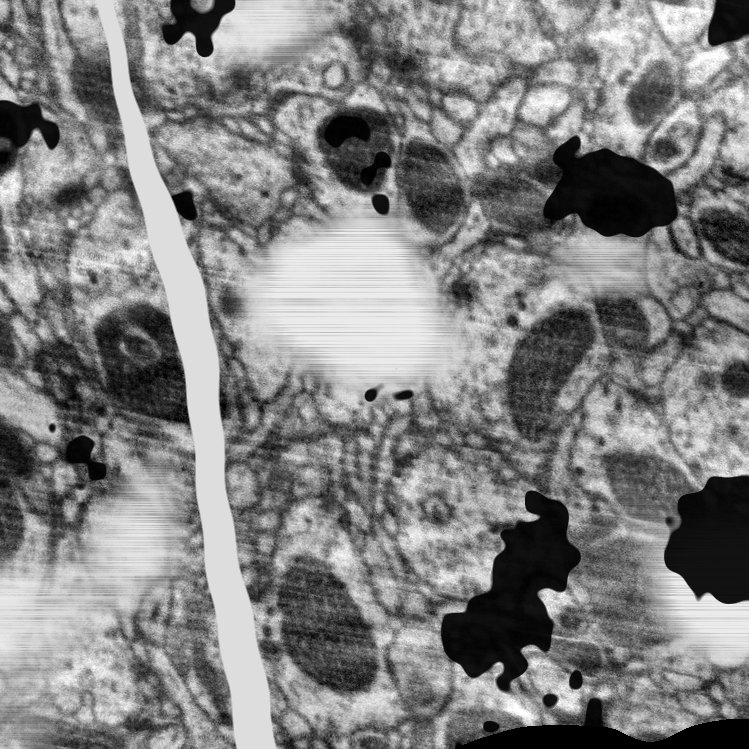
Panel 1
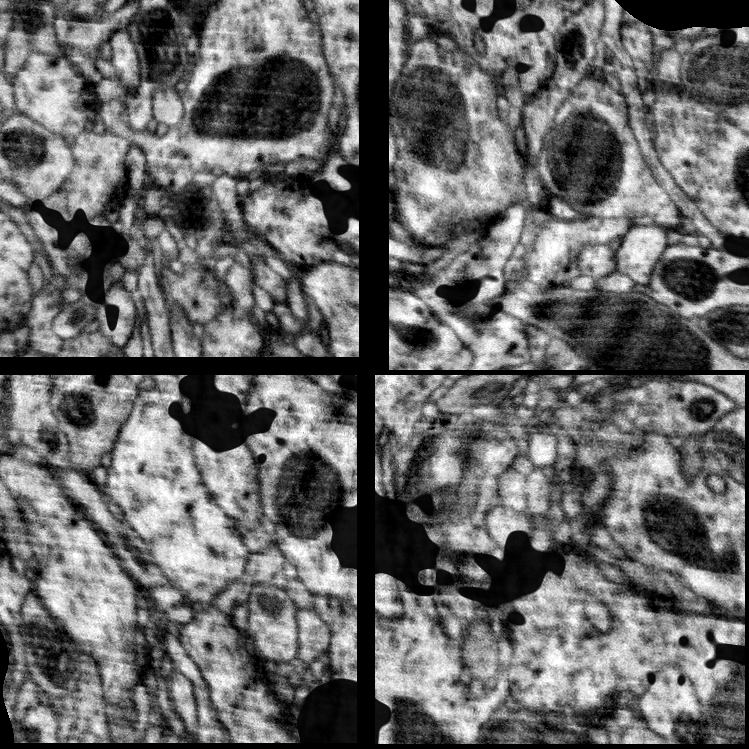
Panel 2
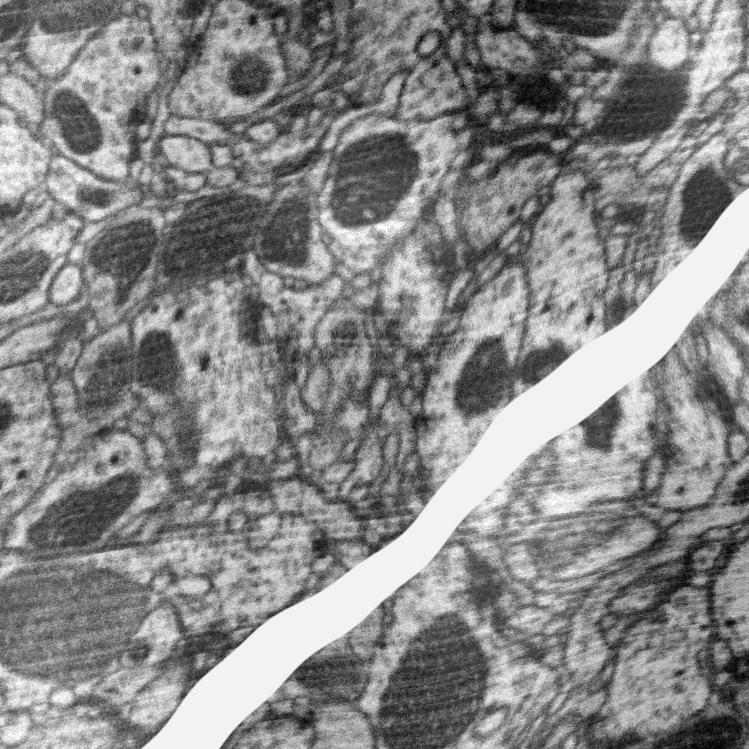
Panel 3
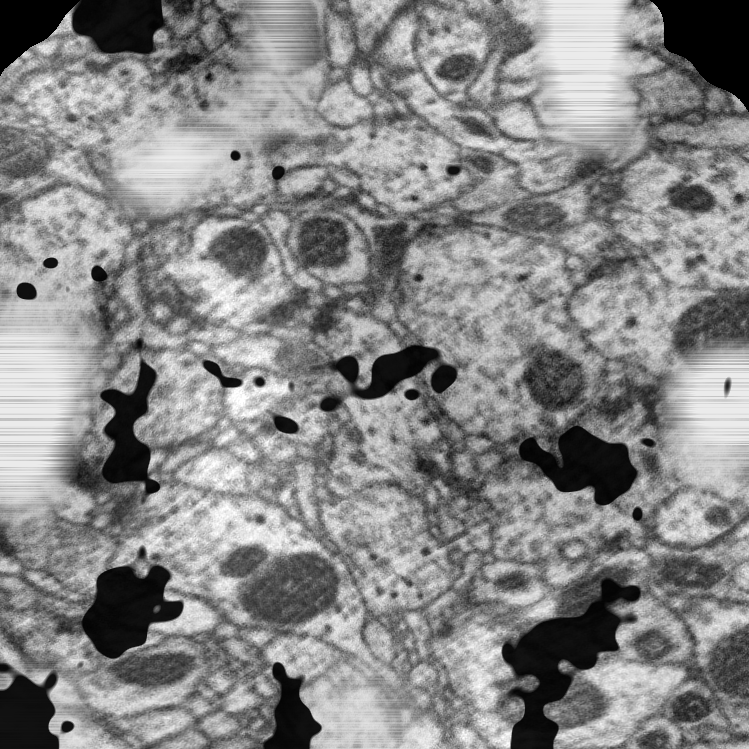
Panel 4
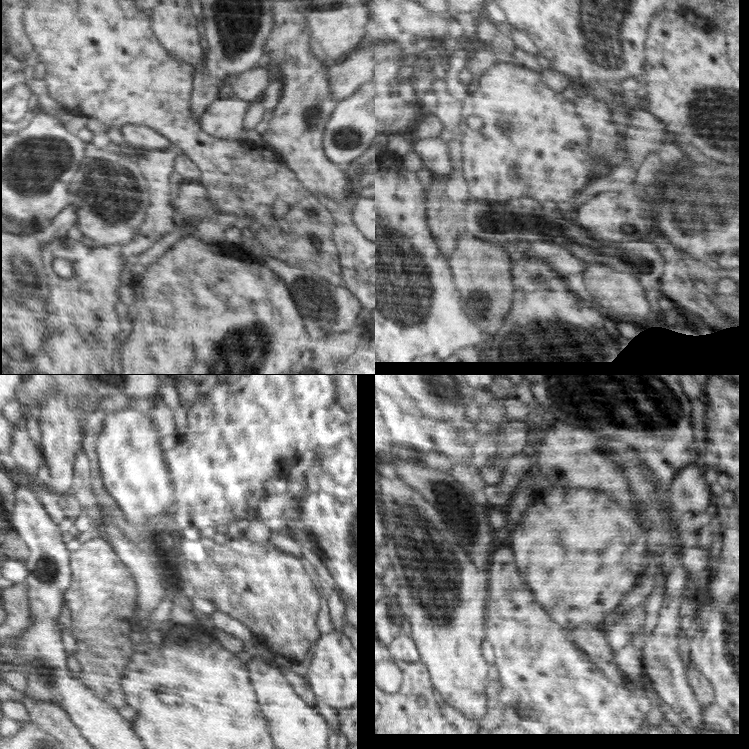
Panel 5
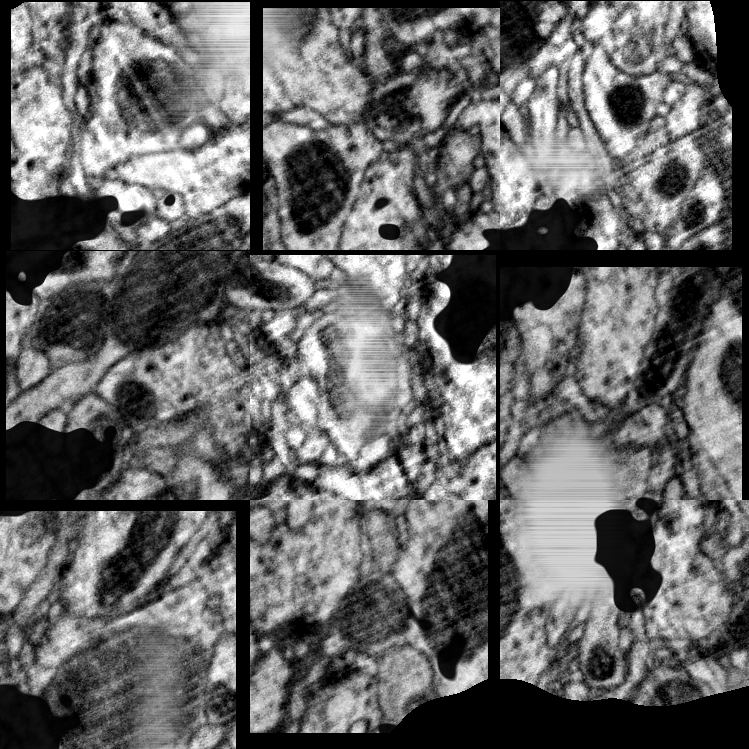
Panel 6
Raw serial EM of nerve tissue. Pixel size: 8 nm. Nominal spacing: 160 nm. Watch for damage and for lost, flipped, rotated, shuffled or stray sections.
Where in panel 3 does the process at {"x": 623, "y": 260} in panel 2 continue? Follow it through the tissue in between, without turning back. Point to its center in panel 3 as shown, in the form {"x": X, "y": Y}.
{"x": 185, "y": 154}

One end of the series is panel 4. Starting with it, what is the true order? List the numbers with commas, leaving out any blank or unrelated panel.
4, 5, 1, 3, 6, 2

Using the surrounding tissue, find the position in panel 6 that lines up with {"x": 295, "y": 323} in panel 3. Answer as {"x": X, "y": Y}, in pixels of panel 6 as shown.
{"x": 279, "y": 339}

